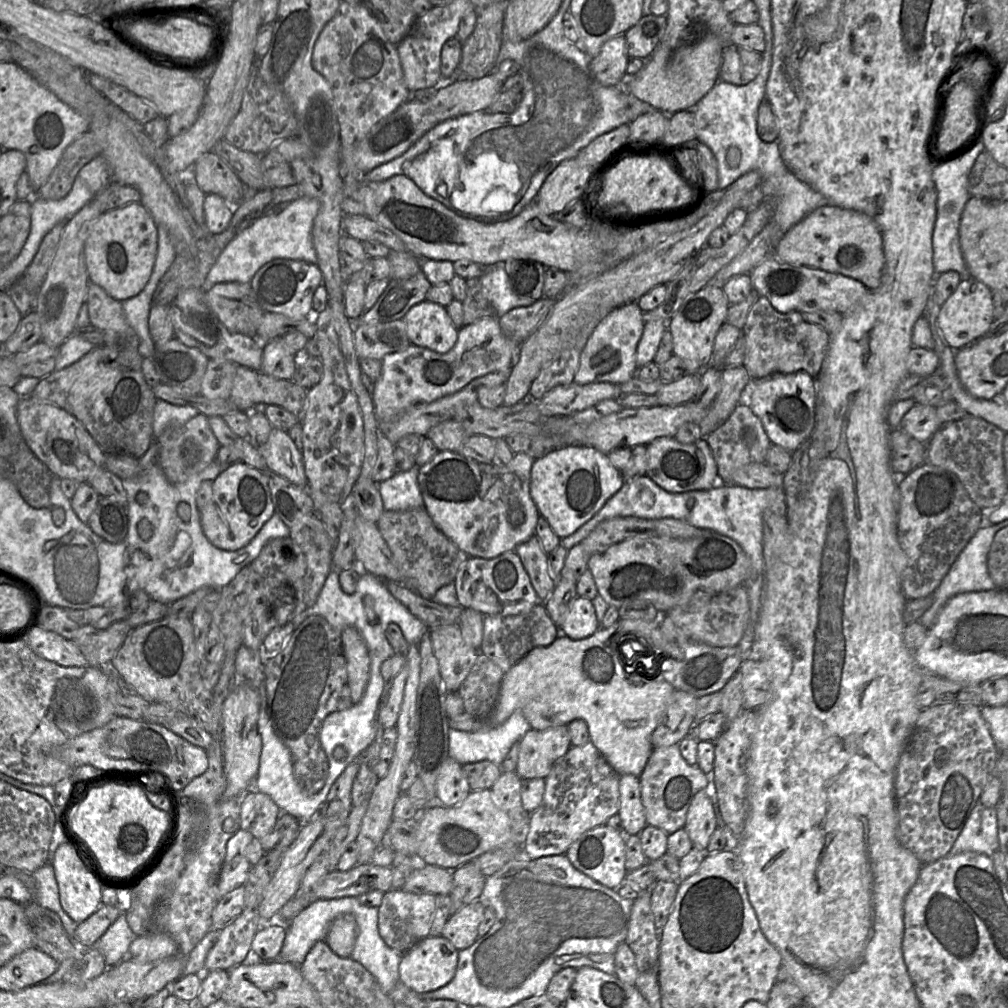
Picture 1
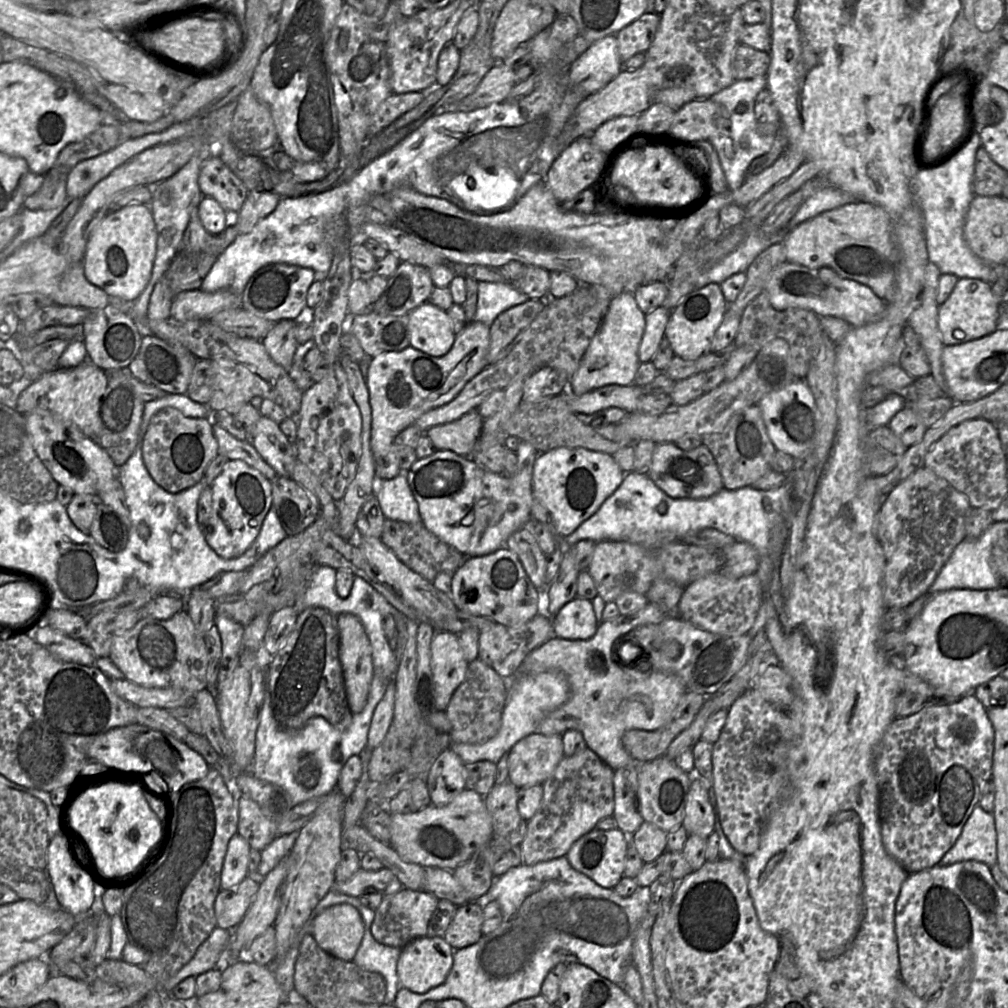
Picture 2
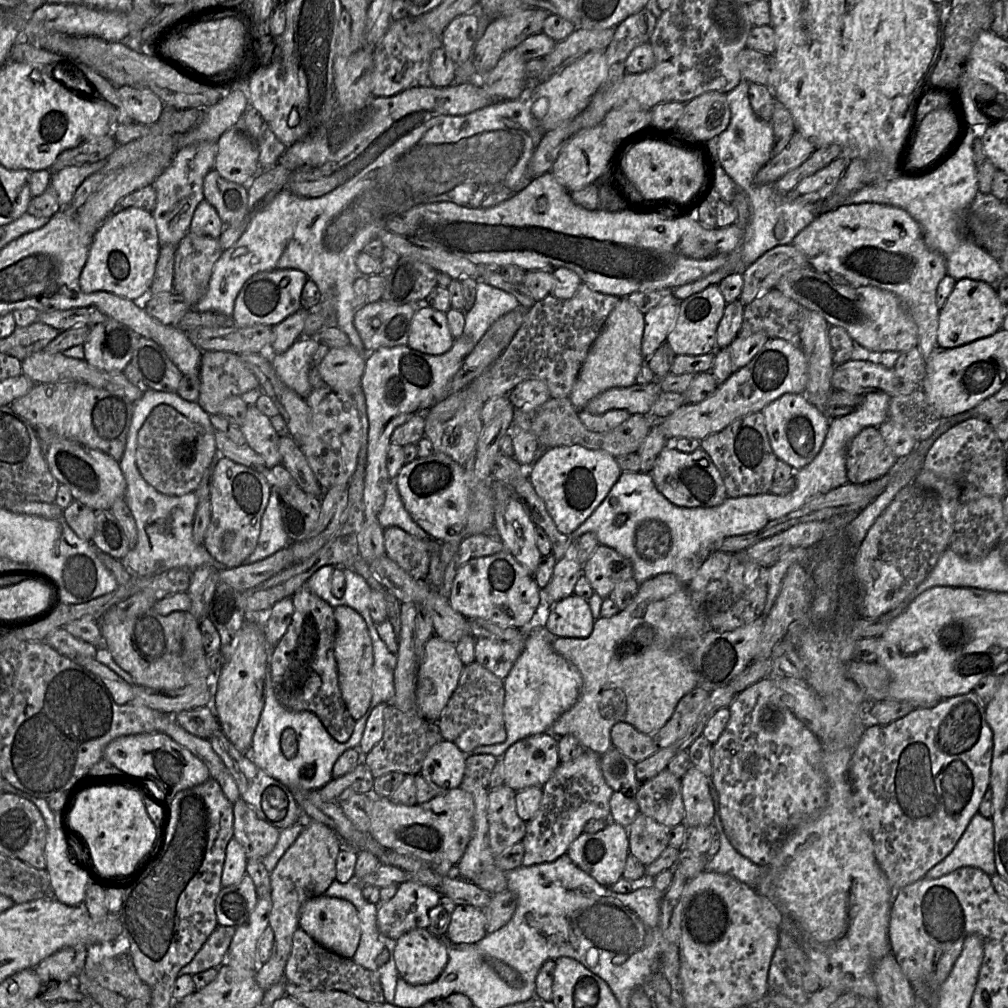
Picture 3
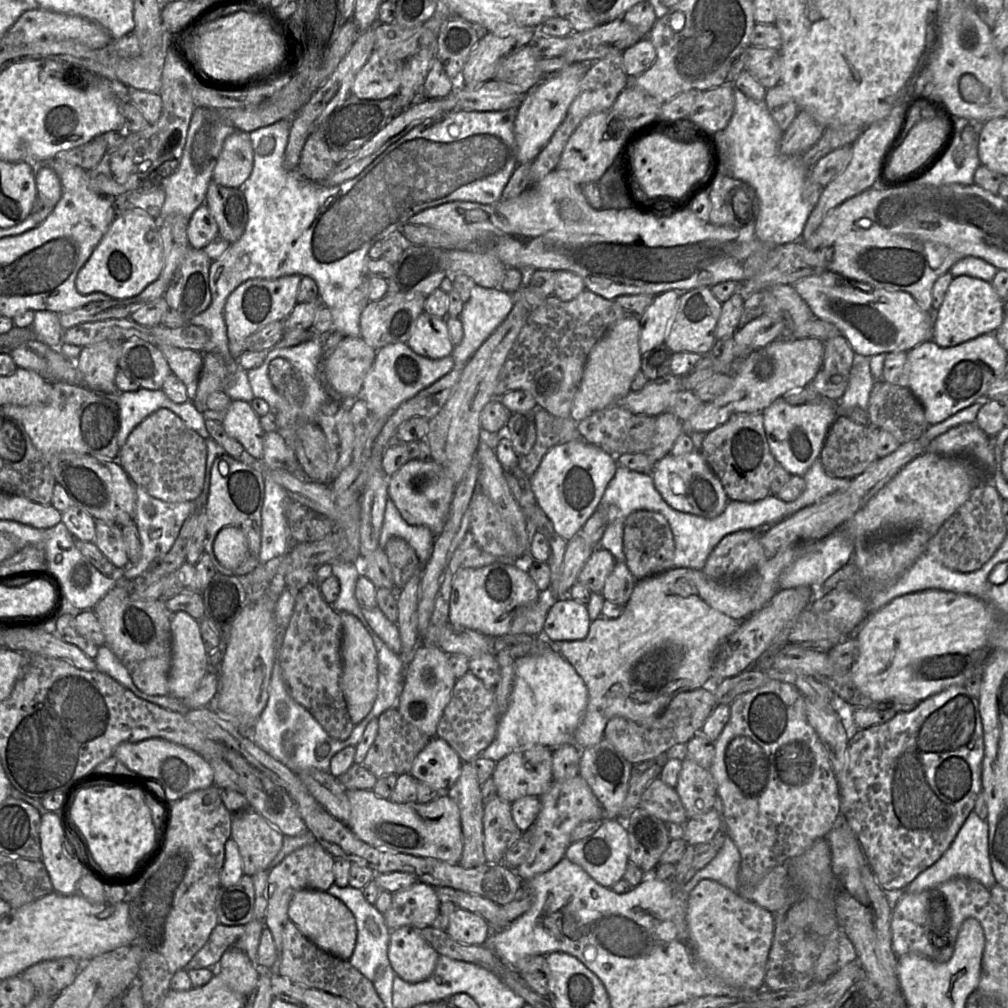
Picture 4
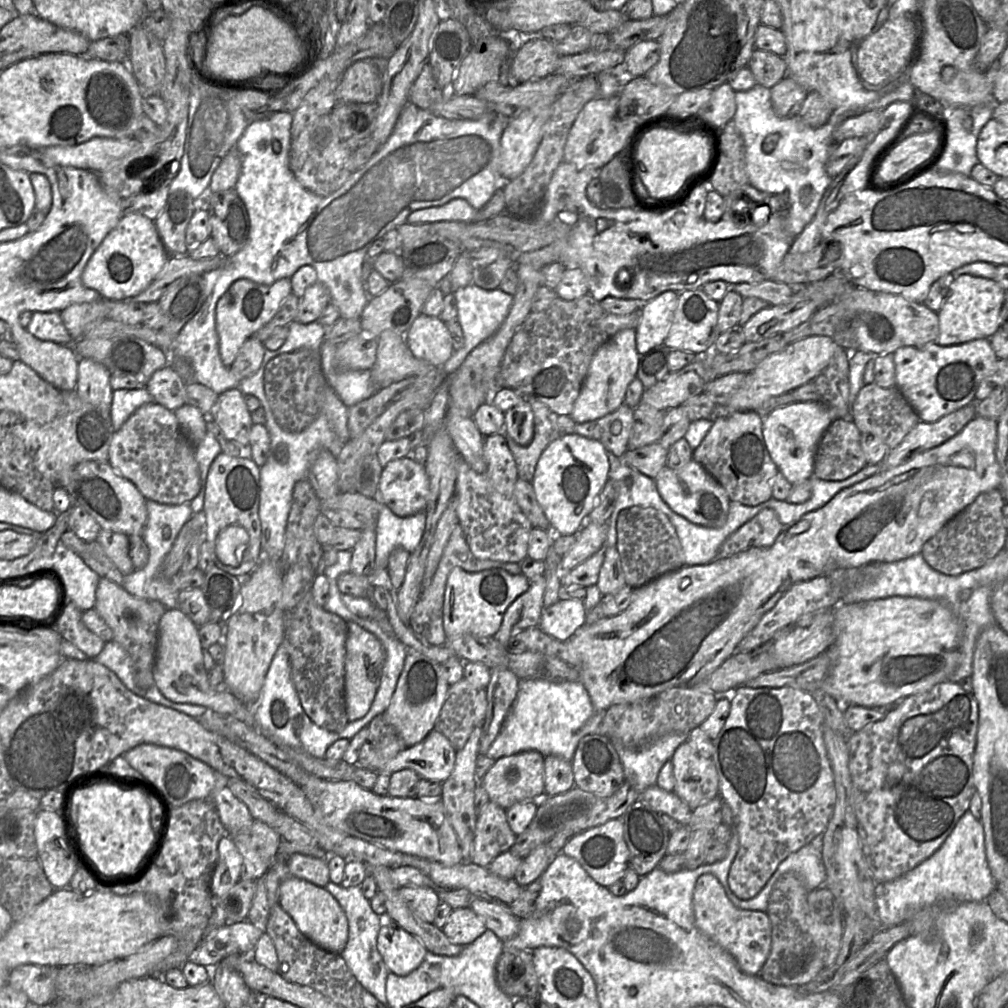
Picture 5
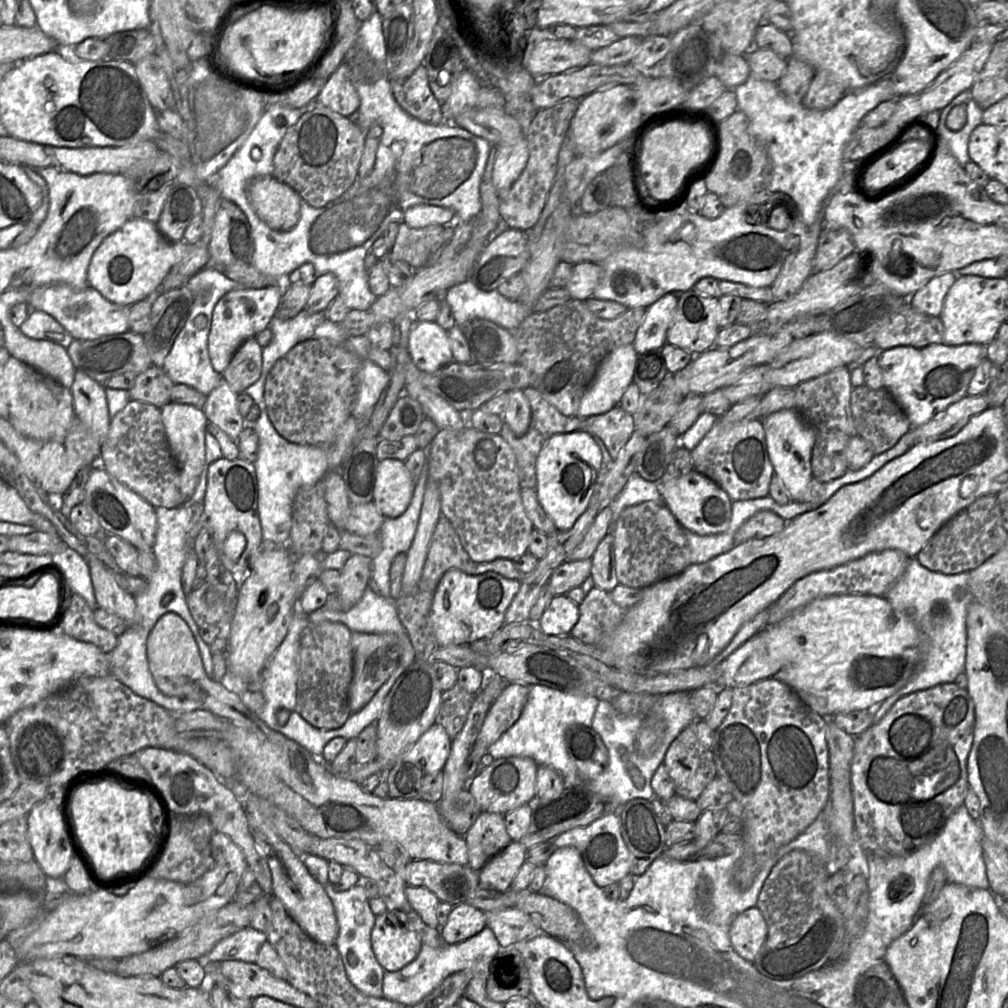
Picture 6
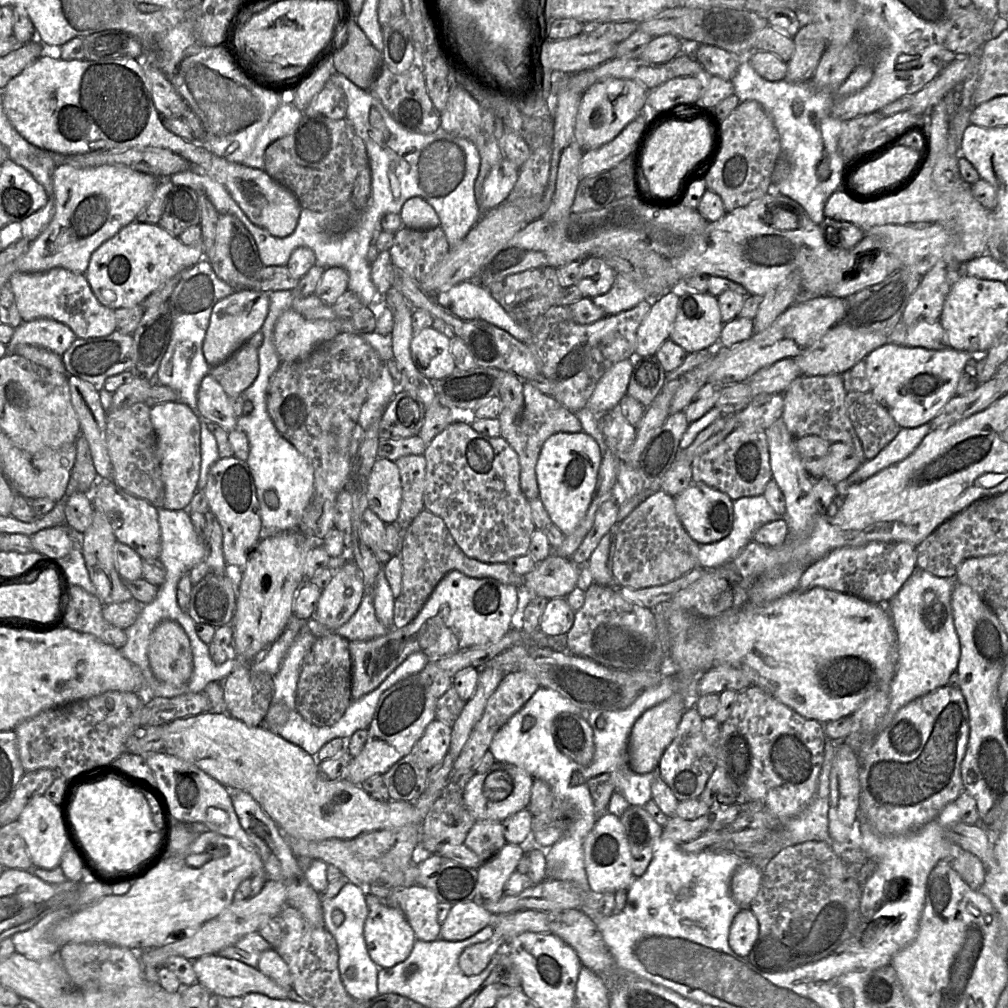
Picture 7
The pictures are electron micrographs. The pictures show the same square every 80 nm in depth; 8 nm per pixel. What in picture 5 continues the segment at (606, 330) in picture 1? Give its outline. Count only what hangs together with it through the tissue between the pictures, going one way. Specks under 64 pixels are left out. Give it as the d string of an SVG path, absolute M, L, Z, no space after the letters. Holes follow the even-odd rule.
M636 329L619 331L595 352L570 414L576 424L601 418L624 403L627 387L637 374L639 356Z

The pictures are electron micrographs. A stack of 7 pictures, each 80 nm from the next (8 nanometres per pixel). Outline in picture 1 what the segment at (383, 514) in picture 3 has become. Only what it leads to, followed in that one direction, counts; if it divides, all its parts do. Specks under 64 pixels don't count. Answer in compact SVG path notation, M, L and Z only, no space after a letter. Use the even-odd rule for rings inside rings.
M419 467L394 474L378 483L384 510L404 511L423 508L424 501L418 484Z

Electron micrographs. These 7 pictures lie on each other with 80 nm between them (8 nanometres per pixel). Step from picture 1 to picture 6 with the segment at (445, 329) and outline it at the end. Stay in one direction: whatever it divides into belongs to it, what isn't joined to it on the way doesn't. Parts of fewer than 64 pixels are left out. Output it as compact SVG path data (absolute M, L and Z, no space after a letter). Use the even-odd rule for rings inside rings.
M415 321L408 338L408 351L422 372L435 372L453 359L448 333L435 321Z

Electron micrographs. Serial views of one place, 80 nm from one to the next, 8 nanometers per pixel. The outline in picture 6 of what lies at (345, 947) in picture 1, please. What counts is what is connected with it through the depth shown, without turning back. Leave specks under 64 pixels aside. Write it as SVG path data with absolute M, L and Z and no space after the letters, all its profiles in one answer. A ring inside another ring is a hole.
M244 805L245 814L248 821L249 830L262 855L267 861L272 877L272 895L279 899L284 905L291 918L315 941L322 944L335 945L338 935L338 924L335 916L333 903L324 887L309 873L303 861L296 854L289 844L287 844L262 818L258 811L248 811Z

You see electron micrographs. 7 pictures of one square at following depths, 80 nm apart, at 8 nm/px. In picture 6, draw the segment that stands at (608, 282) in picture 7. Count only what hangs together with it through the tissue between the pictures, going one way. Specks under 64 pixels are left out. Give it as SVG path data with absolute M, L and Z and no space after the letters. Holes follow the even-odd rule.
M580 262L573 265L572 275L565 288L571 299L585 301L593 296L601 277L602 266L600 263Z

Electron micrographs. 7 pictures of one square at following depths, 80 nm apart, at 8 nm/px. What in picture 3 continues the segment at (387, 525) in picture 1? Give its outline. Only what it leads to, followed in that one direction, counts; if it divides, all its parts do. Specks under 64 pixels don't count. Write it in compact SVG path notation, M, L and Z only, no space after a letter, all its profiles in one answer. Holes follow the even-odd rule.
M397 526L384 529L384 544L386 555L415 579L426 579L431 561L431 552L434 547L439 550L440 542L417 538Z

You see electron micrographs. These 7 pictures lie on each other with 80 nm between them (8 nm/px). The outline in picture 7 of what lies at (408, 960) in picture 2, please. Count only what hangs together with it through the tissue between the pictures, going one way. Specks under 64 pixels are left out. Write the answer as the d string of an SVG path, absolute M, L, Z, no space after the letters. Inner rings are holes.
M386 903L369 910L364 939L369 956L379 968L405 961L417 940L401 910Z

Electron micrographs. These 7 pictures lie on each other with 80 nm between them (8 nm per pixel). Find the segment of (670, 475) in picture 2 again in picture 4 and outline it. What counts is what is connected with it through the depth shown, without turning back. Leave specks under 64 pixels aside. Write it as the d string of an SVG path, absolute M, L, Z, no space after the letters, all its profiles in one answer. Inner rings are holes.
M699 451L674 456L667 454L652 471L654 486L663 499L675 510L705 519L719 516L730 501L720 479L711 470Z

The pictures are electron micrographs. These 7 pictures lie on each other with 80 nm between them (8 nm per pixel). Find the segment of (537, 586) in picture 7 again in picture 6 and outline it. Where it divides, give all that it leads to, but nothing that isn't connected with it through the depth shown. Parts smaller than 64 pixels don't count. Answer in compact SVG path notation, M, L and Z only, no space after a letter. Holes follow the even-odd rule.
M591 559L578 561L564 561L550 576L546 589L554 595L564 595L575 587L580 587L590 576Z

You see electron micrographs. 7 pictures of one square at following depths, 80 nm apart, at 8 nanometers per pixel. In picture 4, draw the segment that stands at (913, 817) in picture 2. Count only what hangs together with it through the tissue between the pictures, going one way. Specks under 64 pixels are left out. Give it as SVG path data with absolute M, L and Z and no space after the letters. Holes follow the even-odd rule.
M953 685L921 701L909 710L899 711L889 721L857 732L848 742L846 763L839 779L841 815L855 833L876 881L887 892L902 891L921 872L934 864L950 847L982 792L982 762L984 757L983 726L979 701L964 687Z

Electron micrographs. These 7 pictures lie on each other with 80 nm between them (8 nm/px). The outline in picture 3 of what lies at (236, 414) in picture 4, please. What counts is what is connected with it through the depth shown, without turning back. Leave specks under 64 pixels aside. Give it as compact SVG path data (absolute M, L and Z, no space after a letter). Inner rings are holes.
M248 405L244 421L239 426L247 444L270 465L281 464L278 450L279 435L273 428L270 418L256 406Z

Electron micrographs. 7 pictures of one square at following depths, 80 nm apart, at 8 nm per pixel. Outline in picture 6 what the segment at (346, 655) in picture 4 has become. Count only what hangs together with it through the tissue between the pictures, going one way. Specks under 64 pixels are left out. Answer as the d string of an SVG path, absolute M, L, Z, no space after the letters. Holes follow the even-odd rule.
M364 632L351 633L353 650L353 677L350 683L348 700L351 713L364 708L381 685L389 678L400 663L402 645L399 637L393 633L369 634Z

